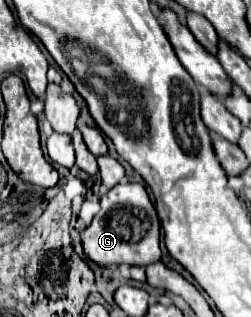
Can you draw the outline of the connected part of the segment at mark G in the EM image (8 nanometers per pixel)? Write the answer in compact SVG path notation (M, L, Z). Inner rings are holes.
M119 183L101 197L101 211L83 231L83 249L99 265L149 265L161 259L161 225L157 211L139 183ZM133 235L133 241L131 241Z

